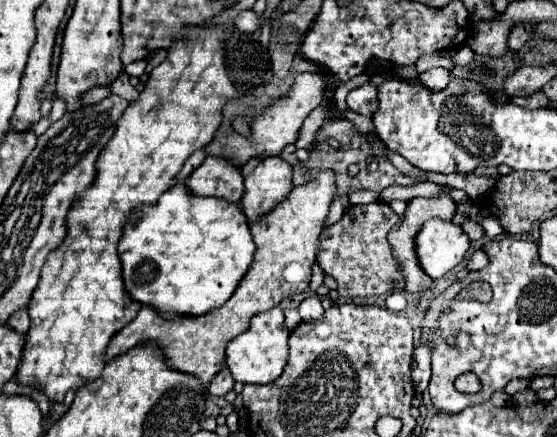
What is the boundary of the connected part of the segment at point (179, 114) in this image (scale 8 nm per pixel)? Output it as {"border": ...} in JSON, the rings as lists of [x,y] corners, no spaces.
{"border":[[[232,24],[204,28],[190,26],[184,30],[184,36],[174,40],[170,46],[168,58],[150,72],[150,80],[146,88],[140,92],[140,98],[130,104],[122,122],[118,122],[118,130],[114,138],[106,144],[98,158],[98,178],[92,188],[88,188],[78,202],[74,202],[68,214],[68,236],[54,254],[50,254],[46,266],[42,268],[40,284],[34,290],[28,312],[30,312],[30,330],[22,350],[22,360],[16,372],[16,382],[20,386],[30,386],[40,390],[48,402],[50,410],[54,404],[64,400],[64,394],[70,388],[80,388],[82,382],[94,380],[106,368],[106,348],[112,336],[116,336],[126,324],[130,324],[138,310],[140,302],[134,302],[130,294],[126,294],[122,282],[122,262],[118,258],[118,242],[122,238],[122,226],[130,218],[130,210],[138,204],[154,204],[158,198],[172,186],[176,176],[180,174],[186,158],[204,148],[212,138],[216,128],[220,126],[222,111],[226,98],[243,96],[237,92],[230,82],[224,61],[224,30],[232,30]]]}

